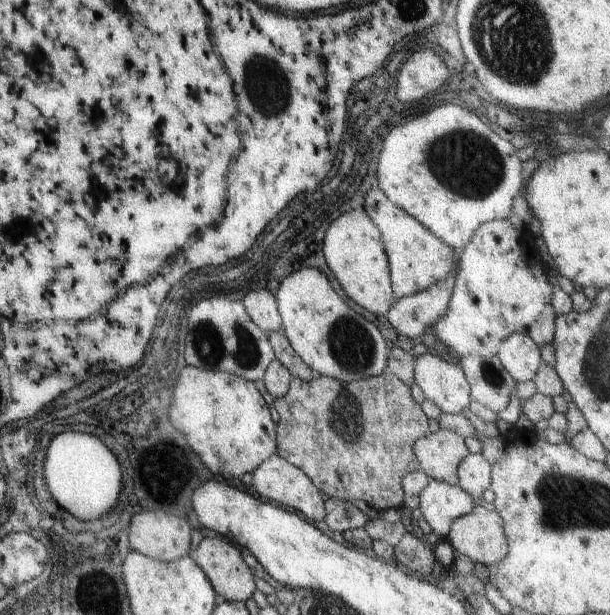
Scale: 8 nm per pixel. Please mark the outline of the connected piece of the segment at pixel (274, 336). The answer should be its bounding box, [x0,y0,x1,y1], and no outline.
[267,330,317,382]

